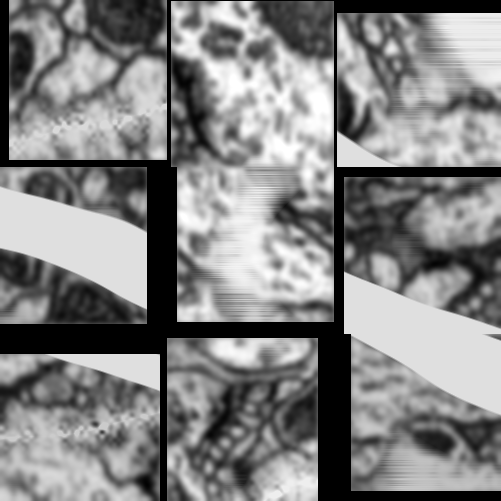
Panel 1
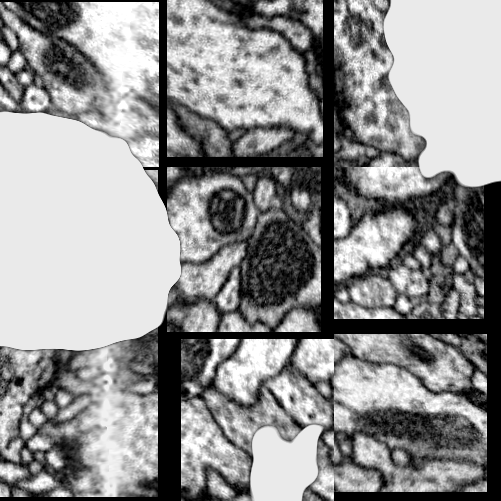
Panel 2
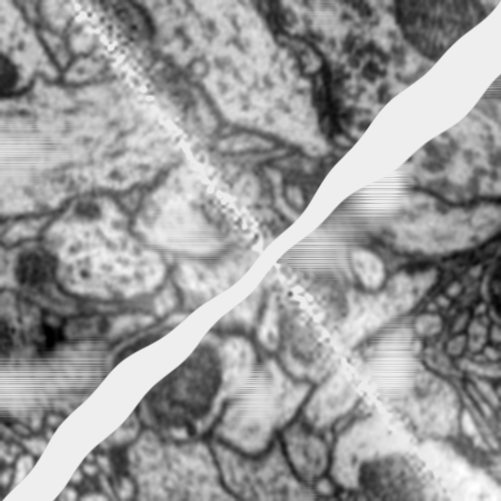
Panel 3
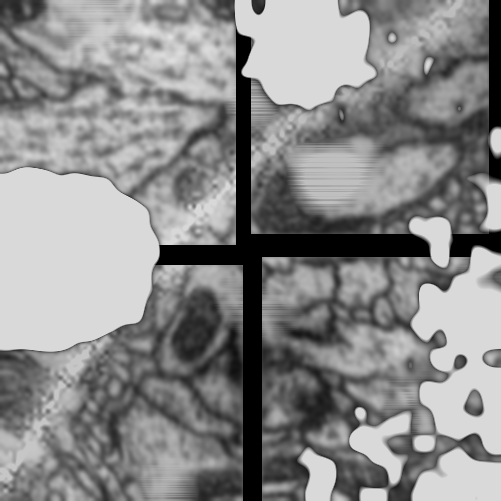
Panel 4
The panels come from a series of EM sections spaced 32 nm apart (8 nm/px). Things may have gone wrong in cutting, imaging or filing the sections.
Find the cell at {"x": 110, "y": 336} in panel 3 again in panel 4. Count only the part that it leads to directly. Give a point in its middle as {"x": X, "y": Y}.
{"x": 166, "y": 307}

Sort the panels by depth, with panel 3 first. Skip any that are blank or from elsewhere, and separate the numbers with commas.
3, 2, 1, 4

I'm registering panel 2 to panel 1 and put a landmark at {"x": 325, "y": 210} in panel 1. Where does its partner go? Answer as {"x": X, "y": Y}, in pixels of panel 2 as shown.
{"x": 297, "y": 8}

